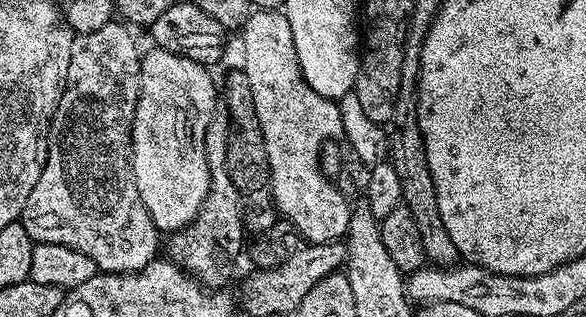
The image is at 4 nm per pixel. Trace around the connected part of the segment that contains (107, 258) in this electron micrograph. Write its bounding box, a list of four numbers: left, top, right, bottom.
[19,21,159,275]

